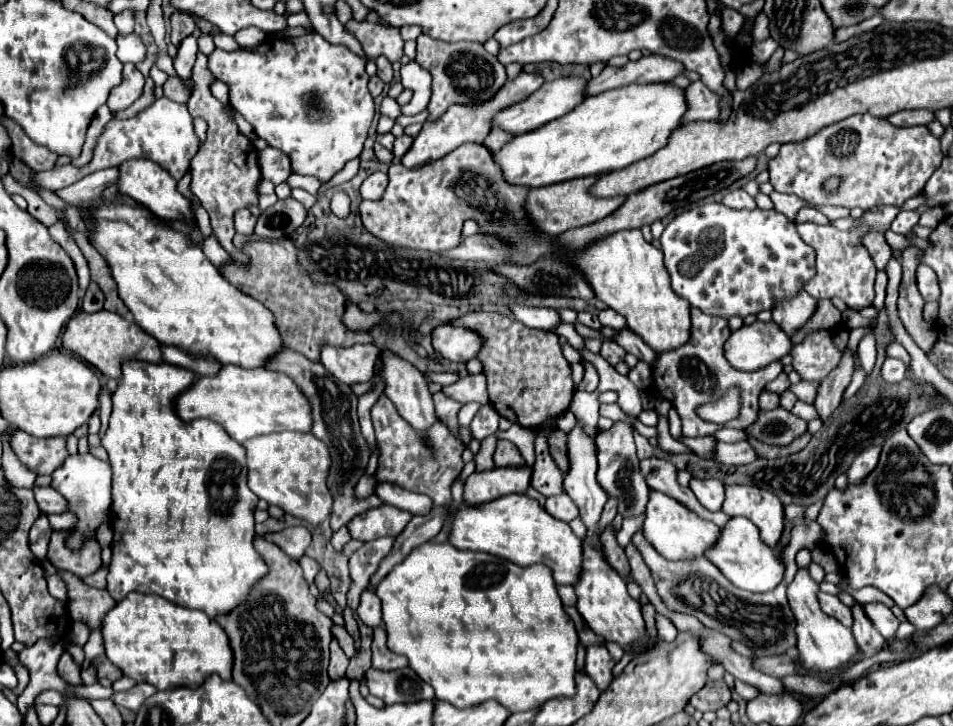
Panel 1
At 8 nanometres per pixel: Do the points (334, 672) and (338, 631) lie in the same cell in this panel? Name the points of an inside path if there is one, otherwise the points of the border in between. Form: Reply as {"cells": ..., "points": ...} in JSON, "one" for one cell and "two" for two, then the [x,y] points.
{"cells":"two","points":[[332,637],[336,638],[336,641],[339,643],[339,646],[341,647],[341,650],[343,650],[345,656],[347,656],[347,658],[349,659]]}

